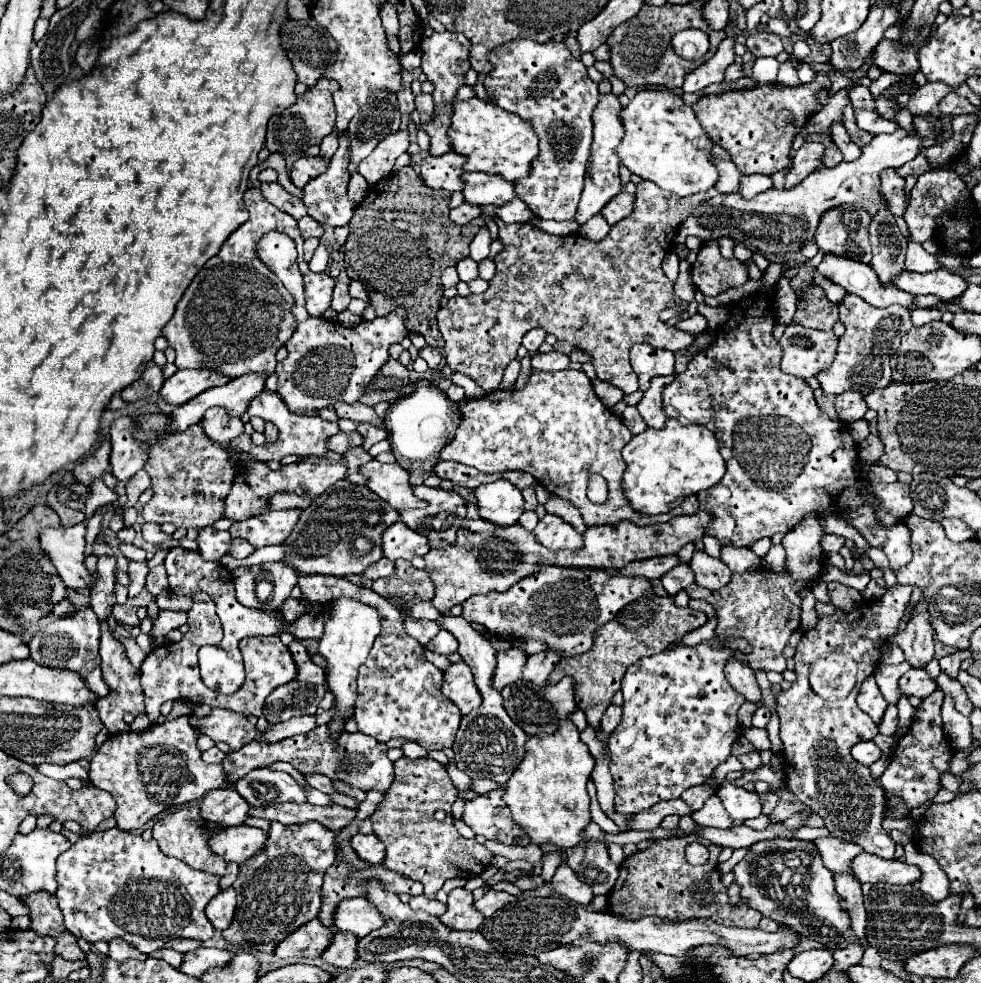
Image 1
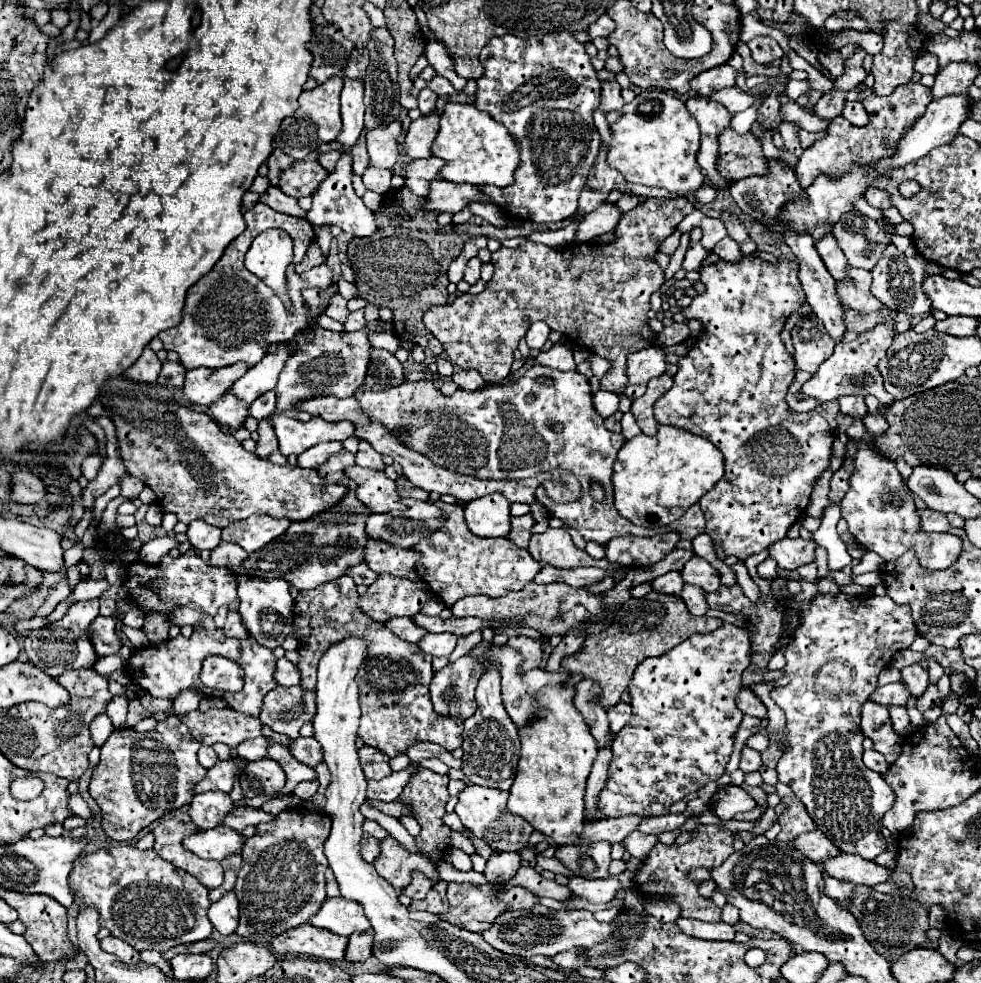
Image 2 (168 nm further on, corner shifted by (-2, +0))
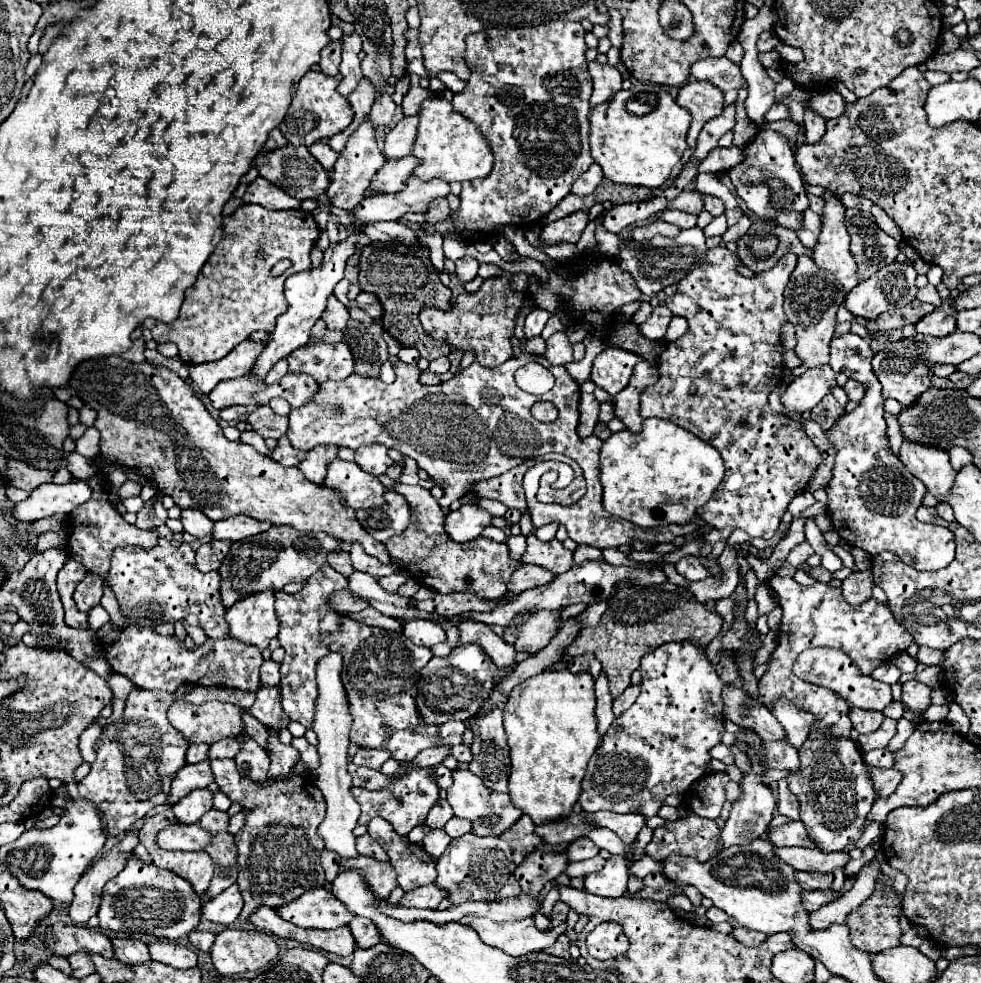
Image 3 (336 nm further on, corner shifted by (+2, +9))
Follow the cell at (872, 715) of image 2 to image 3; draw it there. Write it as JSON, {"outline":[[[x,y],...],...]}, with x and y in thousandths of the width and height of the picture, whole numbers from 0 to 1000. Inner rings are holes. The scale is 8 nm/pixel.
{"outline":[[[869,720],[866,722],[866,734],[869,741],[875,743],[877,747],[887,747],[893,745],[899,737],[901,728],[899,724],[889,724],[889,722],[877,722],[877,720]]]}

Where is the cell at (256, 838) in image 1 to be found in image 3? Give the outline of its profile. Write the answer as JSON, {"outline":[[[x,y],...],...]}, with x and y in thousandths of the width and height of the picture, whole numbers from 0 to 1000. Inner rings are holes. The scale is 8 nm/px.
{"outline":[[[175,838],[161,846],[161,861],[165,865],[208,865],[214,859],[214,848],[202,838]]]}

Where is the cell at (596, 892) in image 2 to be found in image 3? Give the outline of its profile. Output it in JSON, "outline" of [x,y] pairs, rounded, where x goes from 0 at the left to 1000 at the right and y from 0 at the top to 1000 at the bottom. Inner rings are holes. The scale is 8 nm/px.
{"outline":[[[624,871],[618,875],[618,881],[612,887],[597,891],[597,907],[616,911],[616,914],[632,914],[638,907],[640,899],[640,877],[636,871]]]}

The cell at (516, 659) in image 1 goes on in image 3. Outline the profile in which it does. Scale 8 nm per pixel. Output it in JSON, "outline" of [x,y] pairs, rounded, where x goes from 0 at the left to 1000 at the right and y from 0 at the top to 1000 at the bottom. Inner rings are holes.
{"outline":[[[571,621],[540,623],[534,635],[516,639],[518,645],[512,645],[512,651],[516,655],[526,657],[526,663],[546,665],[569,643],[569,631],[571,631]]]}

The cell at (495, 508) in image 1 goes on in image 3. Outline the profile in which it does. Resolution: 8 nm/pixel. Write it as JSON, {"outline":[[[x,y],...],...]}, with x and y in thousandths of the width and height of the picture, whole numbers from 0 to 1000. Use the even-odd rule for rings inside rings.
{"outline":[[[473,513],[469,519],[459,521],[453,531],[455,543],[463,551],[477,551],[489,545],[489,541],[499,535],[502,525],[485,513]]]}

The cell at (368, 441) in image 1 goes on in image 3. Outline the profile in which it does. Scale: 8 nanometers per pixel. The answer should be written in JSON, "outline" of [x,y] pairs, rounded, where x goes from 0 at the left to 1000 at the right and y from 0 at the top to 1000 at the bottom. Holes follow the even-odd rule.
{"outline":[[[387,452],[379,454],[369,454],[363,458],[363,468],[361,468],[371,480],[377,480],[381,484],[391,482],[402,470],[396,464],[396,456]]]}

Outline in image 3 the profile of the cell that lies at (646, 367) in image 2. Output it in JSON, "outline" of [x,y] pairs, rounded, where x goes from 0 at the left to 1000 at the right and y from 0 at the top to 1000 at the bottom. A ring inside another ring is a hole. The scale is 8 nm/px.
{"outline":[[[618,354],[603,368],[601,389],[606,389],[610,395],[616,395],[622,403],[626,403],[640,393],[644,376],[652,366],[654,364],[644,358],[632,354]]]}

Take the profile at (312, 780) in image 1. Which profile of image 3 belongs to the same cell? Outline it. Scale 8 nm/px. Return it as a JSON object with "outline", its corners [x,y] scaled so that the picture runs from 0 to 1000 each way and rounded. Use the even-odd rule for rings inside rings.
{"outline":[[[253,724],[247,726],[247,732],[249,732],[249,745],[261,753],[265,759],[271,759],[271,751],[273,751],[273,745],[269,741],[269,737],[265,737],[259,728],[255,728]]]}

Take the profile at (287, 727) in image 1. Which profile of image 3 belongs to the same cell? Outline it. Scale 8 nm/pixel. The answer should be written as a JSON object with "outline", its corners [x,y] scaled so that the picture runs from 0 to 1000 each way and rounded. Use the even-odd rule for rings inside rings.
{"outline":[[[239,751],[234,753],[226,753],[226,755],[220,755],[218,759],[214,759],[212,763],[212,773],[218,773],[218,771],[239,771],[243,767],[243,755],[239,755]]]}

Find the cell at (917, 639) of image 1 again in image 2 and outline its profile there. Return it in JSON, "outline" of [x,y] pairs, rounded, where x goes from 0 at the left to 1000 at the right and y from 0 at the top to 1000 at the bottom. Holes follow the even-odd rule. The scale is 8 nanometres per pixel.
{"outline":[[[938,674],[922,679],[919,693],[928,699],[928,705],[932,709],[938,709],[938,707],[942,707],[944,699],[946,699],[946,681],[942,681]]]}

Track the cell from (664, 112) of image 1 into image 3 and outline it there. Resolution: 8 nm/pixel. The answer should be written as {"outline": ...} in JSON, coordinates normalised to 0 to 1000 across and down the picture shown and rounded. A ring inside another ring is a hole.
{"outline":[[[646,85],[642,92],[632,92],[618,106],[601,112],[601,159],[614,171],[614,177],[626,187],[642,189],[675,189],[685,171],[693,165],[699,146],[703,116],[671,85]],[[646,100],[659,104],[665,112],[656,118],[638,114],[638,104]]]}

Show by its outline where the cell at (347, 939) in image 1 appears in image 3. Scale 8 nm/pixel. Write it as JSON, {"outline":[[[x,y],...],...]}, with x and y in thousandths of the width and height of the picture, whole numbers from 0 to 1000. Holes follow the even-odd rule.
{"outline":[[[361,934],[355,942],[357,942],[357,946],[359,946],[361,954],[363,954],[365,964],[383,962],[389,956],[389,952],[385,950],[385,944],[375,934]]]}

